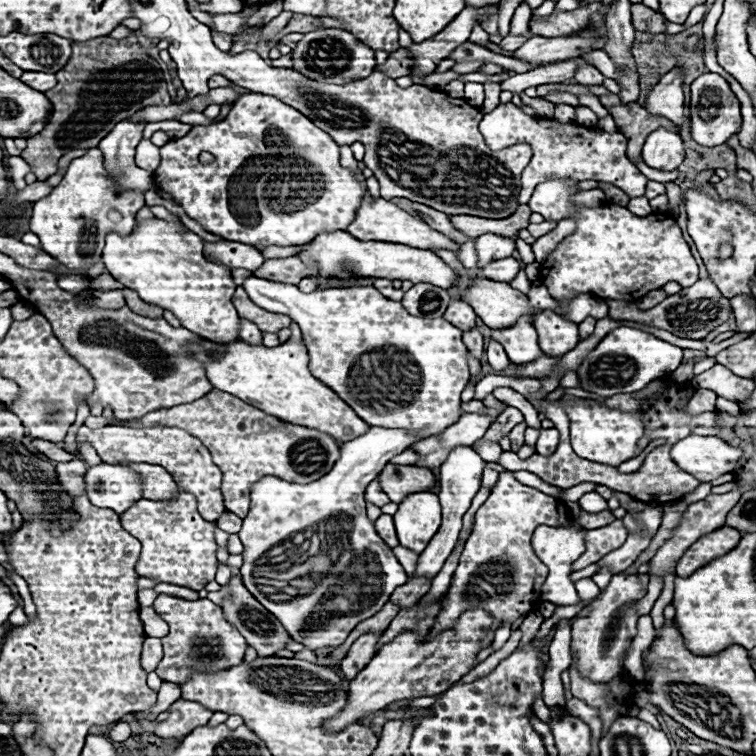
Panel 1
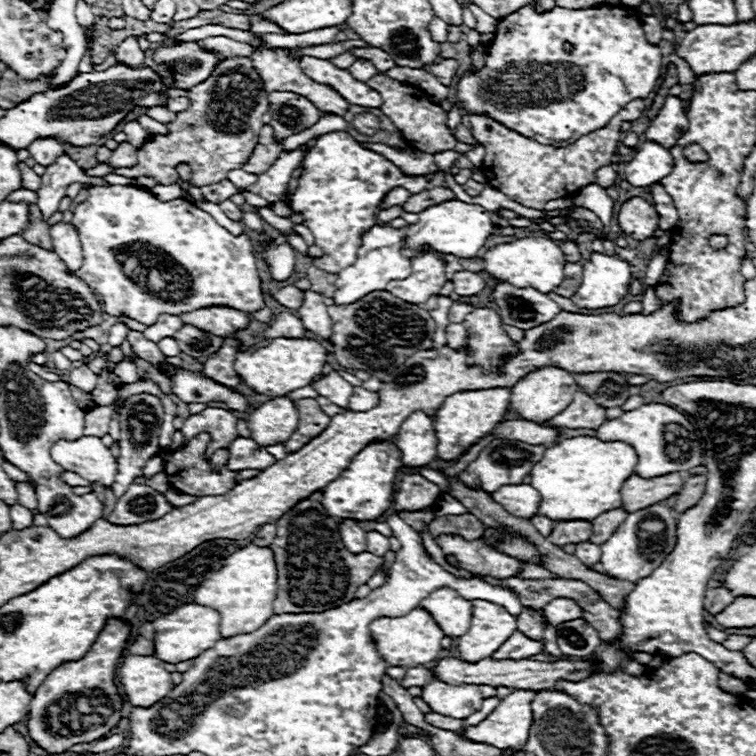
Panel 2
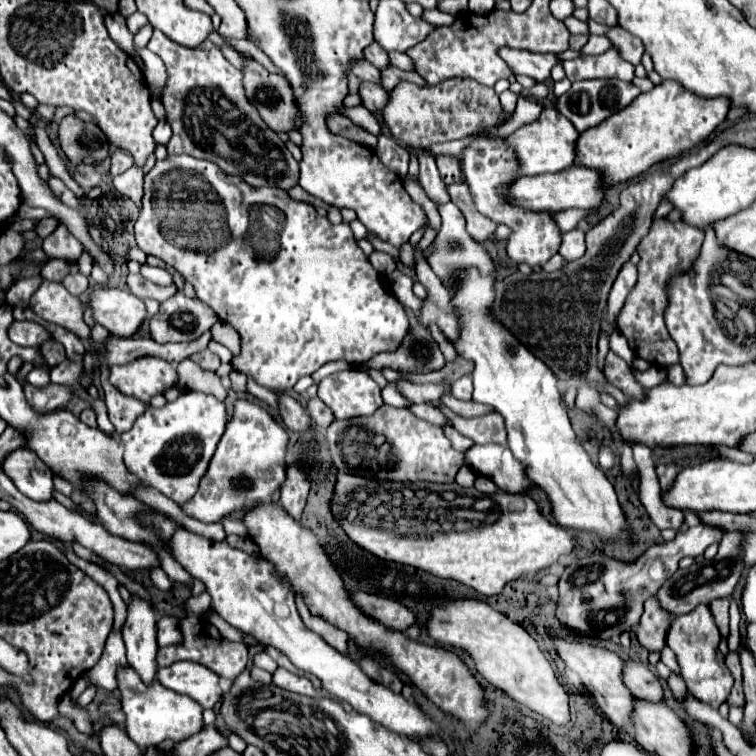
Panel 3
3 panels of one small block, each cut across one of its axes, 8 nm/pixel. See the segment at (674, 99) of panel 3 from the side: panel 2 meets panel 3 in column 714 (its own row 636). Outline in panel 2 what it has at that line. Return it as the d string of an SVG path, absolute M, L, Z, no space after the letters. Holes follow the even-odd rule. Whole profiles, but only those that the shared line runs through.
M110 618L102 634L88 650L88 654L76 662L64 662L48 674L48 678L34 692L28 714L30 738L50 754L68 752L74 744L94 742L106 736L122 718L120 710L124 698L114 684L114 670L122 656L122 650L130 636L130 624L120 618Z

